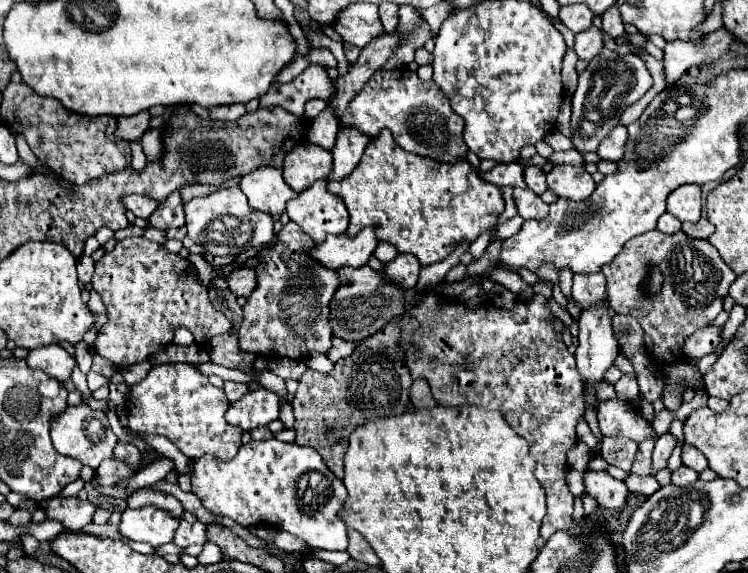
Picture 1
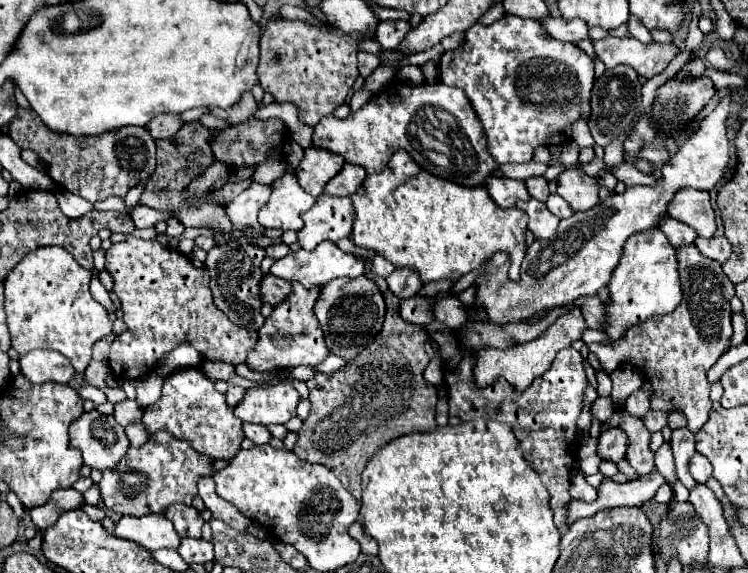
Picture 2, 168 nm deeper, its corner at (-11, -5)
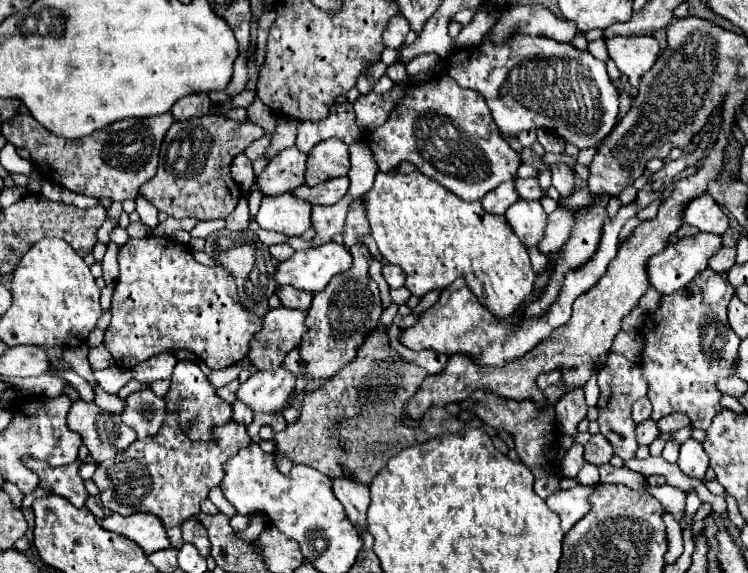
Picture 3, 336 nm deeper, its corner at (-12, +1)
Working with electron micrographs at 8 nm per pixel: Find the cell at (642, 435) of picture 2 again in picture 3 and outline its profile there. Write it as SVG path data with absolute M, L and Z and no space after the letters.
M610 352L606 356L606 366L598 372L598 388L600 388L600 400L598 400L598 424L600 424L600 434L608 438L612 444L612 450L616 456L622 460L634 458L634 452L638 448L636 444L636 424L632 422L630 416L630 406L634 400L644 398L648 392L648 382L640 370L640 364L626 360L626 356L618 352Z

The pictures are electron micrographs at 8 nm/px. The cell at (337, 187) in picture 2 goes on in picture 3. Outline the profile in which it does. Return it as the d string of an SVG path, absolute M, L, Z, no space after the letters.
M344 176L344 178L332 178L332 180L324 182L324 184L312 186L312 188L302 184L302 186L294 188L294 190L290 190L290 192L292 192L292 196L304 198L312 206L316 206L316 204L320 204L320 206L330 204L332 206L348 192L348 186L350 186L350 180Z

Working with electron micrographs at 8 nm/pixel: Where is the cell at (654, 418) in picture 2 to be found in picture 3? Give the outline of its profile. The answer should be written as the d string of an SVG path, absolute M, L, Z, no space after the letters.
M646 420L636 426L636 442L640 446L650 446L658 436L658 426L654 420Z

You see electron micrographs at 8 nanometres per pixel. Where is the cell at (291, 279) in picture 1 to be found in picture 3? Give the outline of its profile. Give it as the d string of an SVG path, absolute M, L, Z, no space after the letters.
M280 306L264 316L264 326L256 334L258 352L250 352L248 358L258 370L278 370L284 356L300 346L306 332L306 312Z

